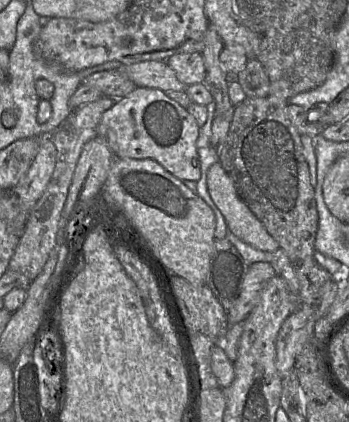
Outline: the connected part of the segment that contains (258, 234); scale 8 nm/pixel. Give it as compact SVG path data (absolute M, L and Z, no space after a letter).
M219 162L207 172L207 189L230 232L256 249L272 253L279 248L277 241L238 196L233 181Z

